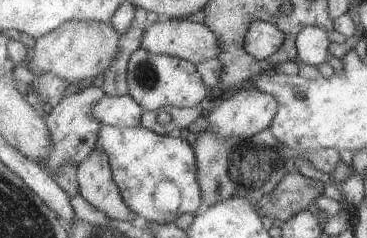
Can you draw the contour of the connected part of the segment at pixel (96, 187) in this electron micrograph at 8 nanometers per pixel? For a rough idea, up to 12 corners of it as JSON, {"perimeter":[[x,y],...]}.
{"perimeter":[[108,154],[79,165],[81,195],[111,219],[133,222]]}

